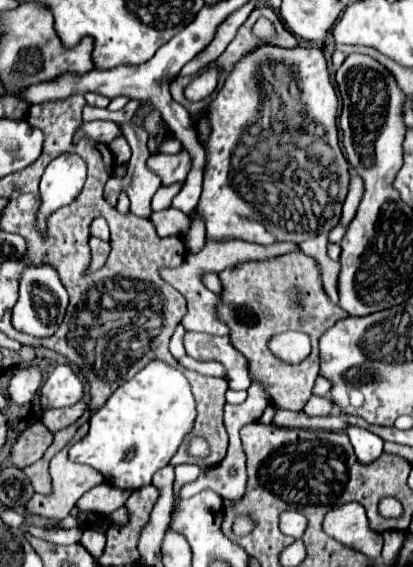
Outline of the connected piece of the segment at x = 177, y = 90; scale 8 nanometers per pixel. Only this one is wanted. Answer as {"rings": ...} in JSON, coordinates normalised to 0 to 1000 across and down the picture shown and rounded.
{"rings":[[[441,134],[441,138],[426,138],[421,145],[416,145],[416,169],[426,173],[426,180],[436,180],[441,187],[450,183],[450,173],[446,173],[446,155],[450,155],[450,148],[460,145],[465,138],[460,134]]]}

